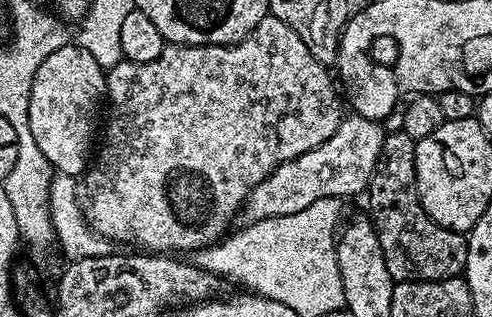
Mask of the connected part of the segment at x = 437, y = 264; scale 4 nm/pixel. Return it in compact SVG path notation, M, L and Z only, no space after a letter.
M394 130L384 137L381 156L367 189L368 196L367 216L377 234L387 270L394 281L450 280L451 277L464 273L468 239L462 233L439 226L423 210L417 196L415 141L405 132Z

